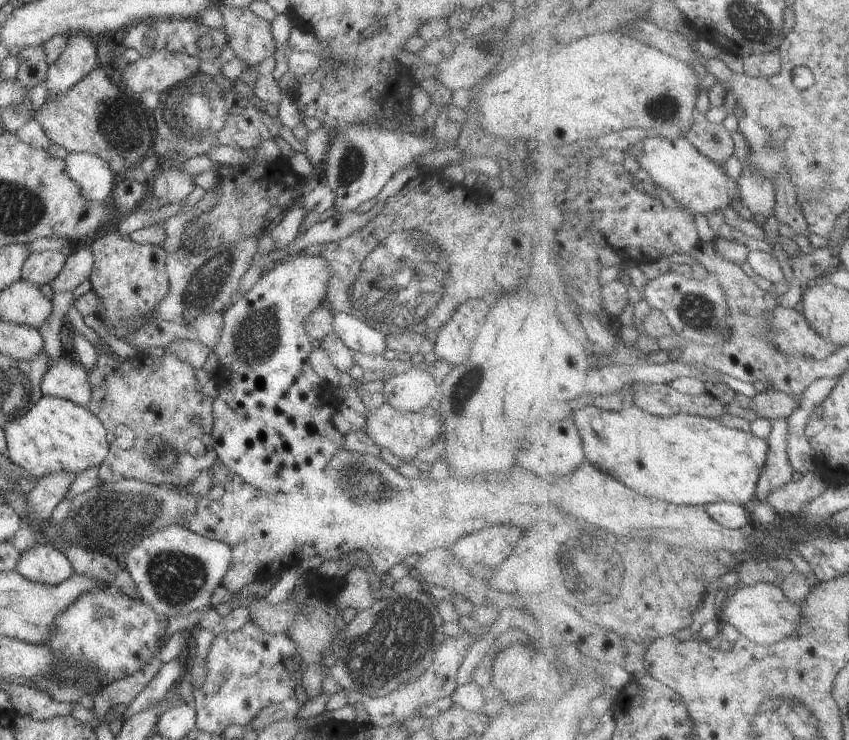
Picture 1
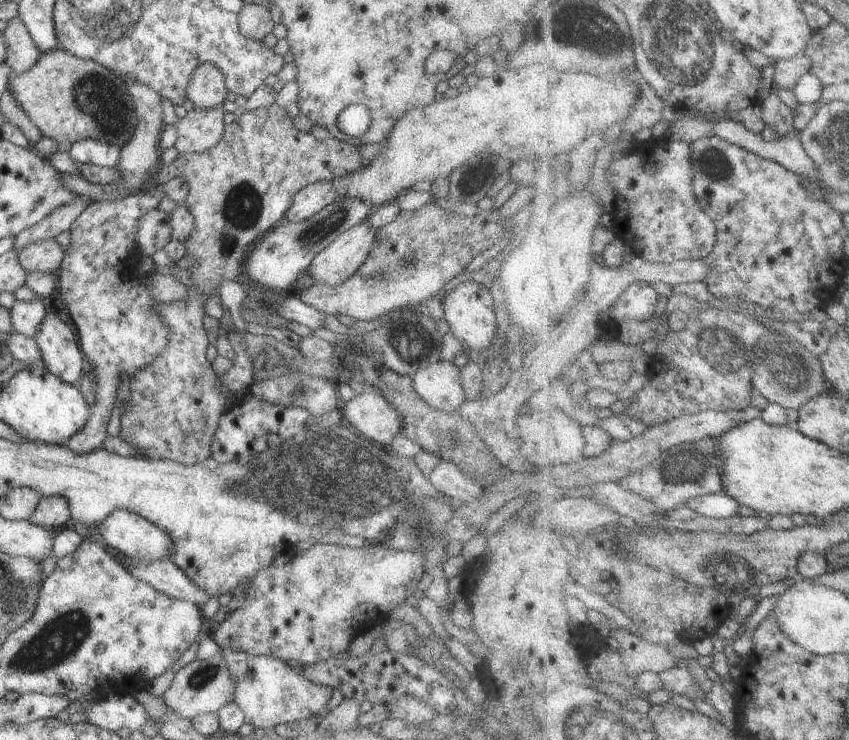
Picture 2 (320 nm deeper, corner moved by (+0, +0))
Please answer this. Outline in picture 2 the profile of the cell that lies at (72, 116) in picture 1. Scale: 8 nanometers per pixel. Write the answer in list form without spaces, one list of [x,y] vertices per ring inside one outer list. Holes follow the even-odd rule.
[[[61,48],[41,52],[38,60],[27,71],[12,76],[9,90],[20,108],[38,126],[43,138],[50,137],[59,143],[95,138],[122,148],[131,139],[139,121],[134,101],[127,93],[127,84],[118,73],[96,61],[78,58]]]

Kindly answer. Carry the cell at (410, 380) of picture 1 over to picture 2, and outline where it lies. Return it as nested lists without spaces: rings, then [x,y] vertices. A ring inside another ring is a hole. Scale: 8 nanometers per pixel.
[[[440,359],[410,376],[415,391],[431,407],[454,412],[464,401],[461,369],[453,360]]]

